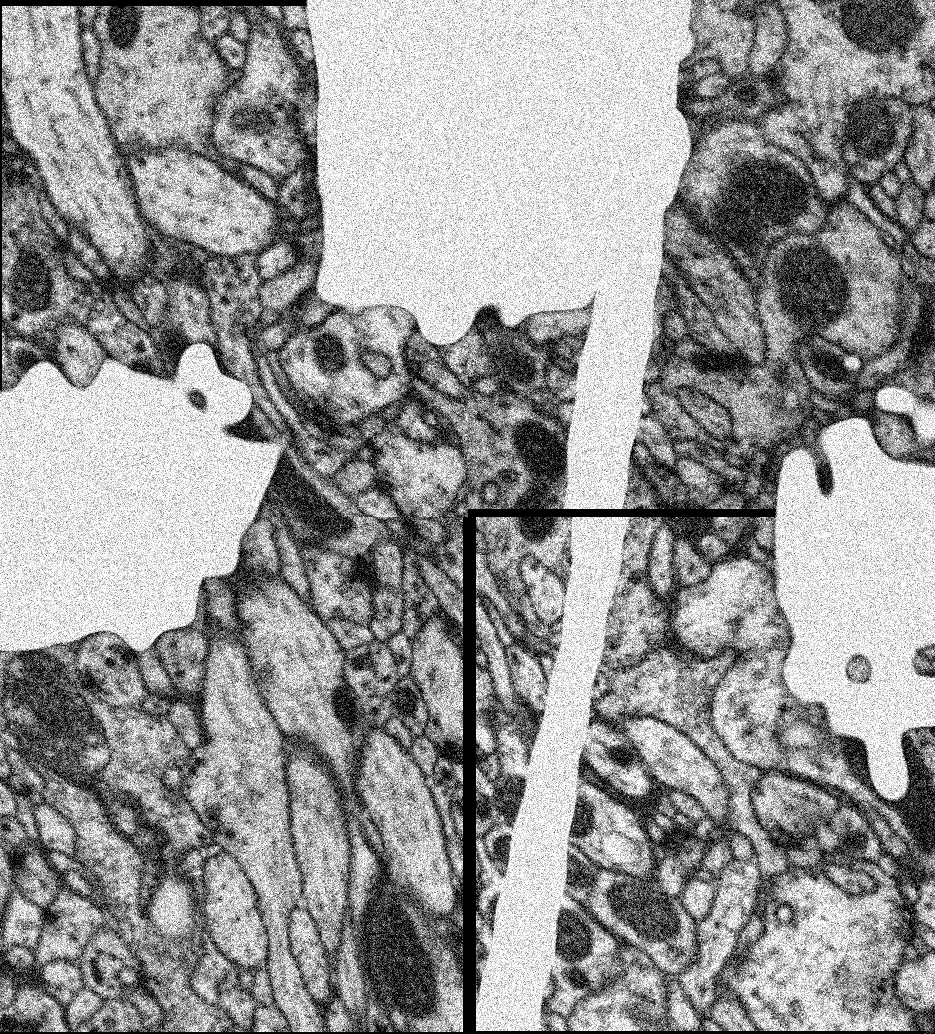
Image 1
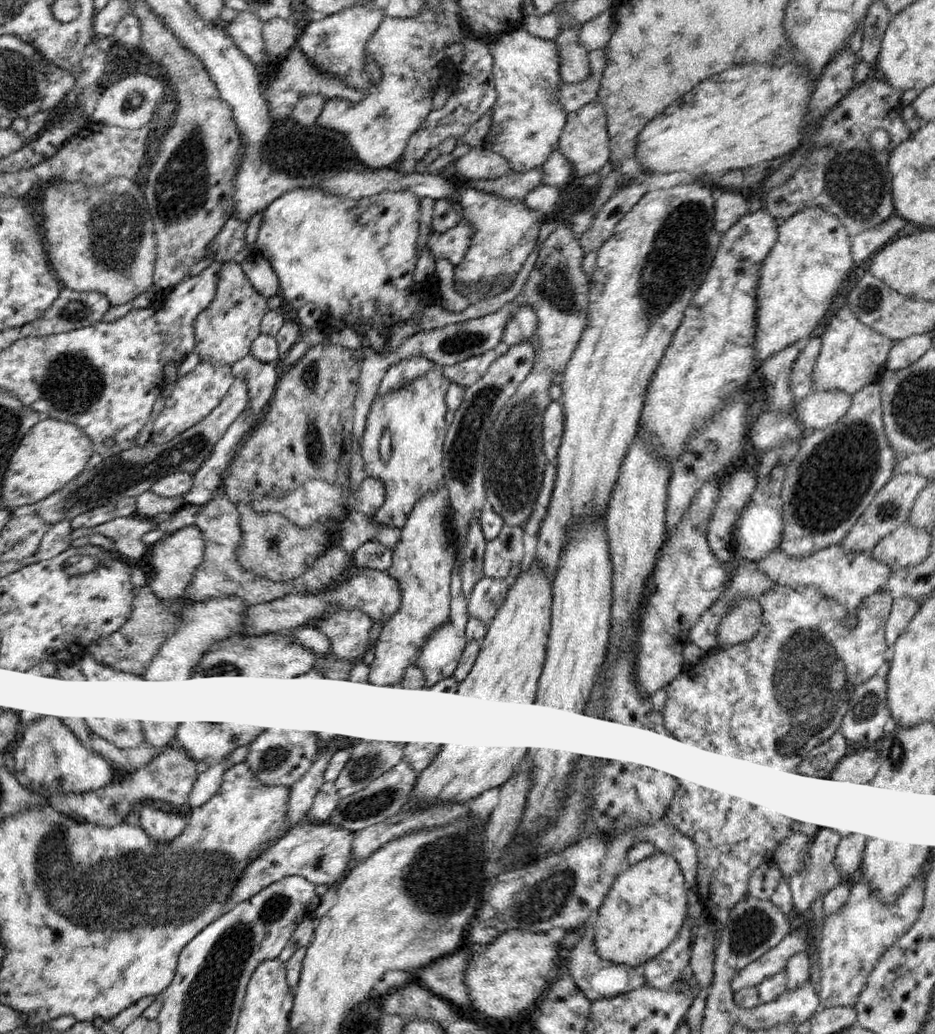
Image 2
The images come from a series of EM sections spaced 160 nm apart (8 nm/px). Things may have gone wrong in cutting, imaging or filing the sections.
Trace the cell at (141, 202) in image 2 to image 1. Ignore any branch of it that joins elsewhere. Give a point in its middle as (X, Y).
(847, 289)

